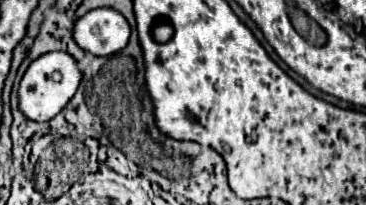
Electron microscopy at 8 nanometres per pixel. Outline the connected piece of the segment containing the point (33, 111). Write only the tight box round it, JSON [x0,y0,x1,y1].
[18,51,82,121]

